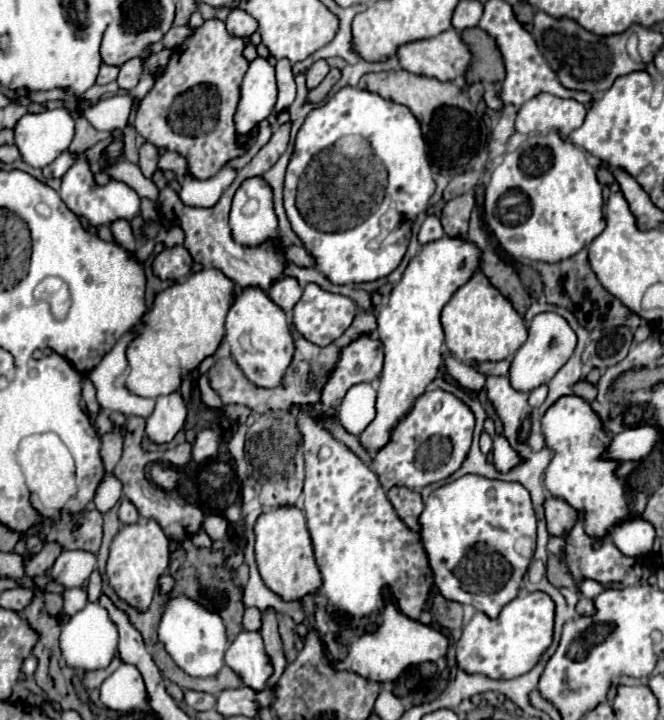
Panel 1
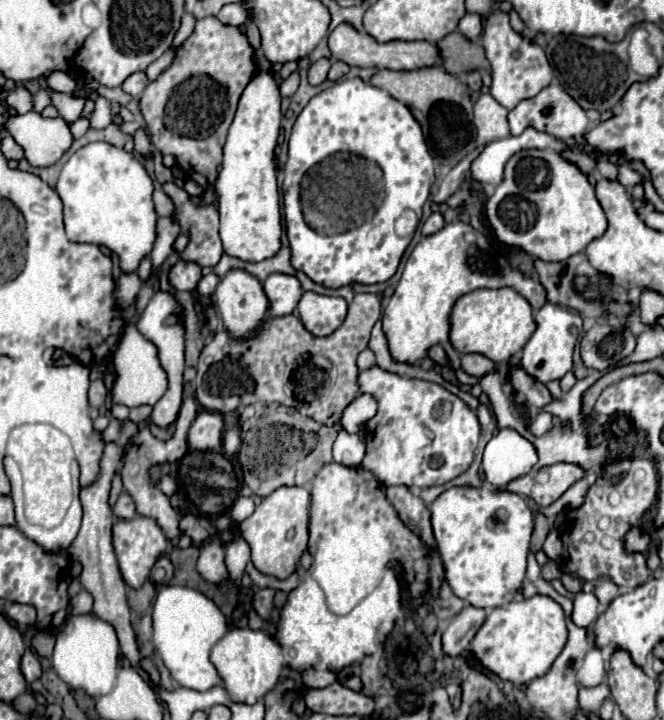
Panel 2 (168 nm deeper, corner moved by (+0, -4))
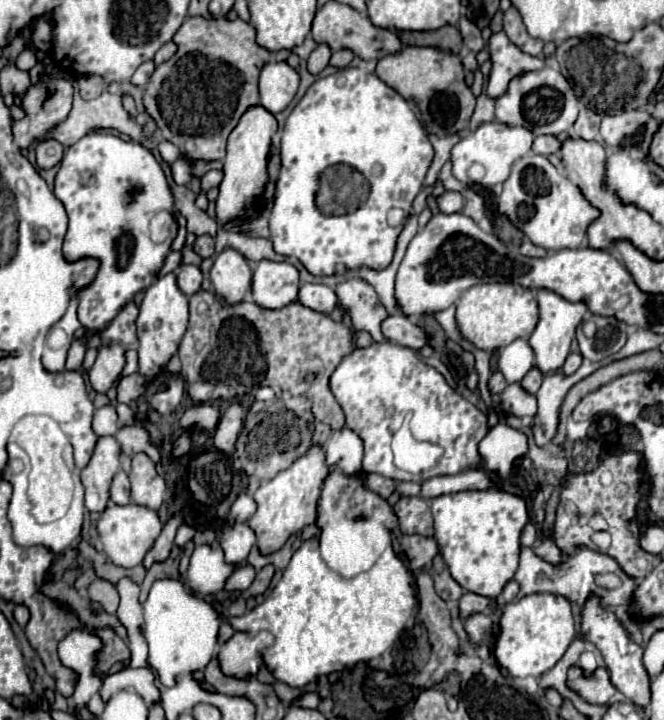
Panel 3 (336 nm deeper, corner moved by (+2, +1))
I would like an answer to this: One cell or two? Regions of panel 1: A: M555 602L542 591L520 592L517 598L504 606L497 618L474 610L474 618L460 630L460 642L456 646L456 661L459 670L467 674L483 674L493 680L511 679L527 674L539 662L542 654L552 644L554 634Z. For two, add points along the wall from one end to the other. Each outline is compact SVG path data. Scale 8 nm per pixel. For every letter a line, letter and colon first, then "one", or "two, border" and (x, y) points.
A: one

